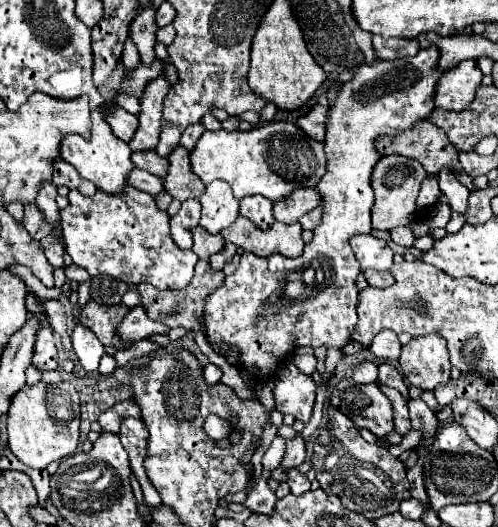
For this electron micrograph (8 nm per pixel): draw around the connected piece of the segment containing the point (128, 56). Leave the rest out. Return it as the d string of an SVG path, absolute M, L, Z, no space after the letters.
M127 39L125 51L123 51L123 69L125 69L125 73L127 73L127 71L135 69L137 65L139 65L139 51L137 51L137 47L131 43L131 39Z

